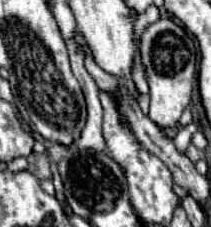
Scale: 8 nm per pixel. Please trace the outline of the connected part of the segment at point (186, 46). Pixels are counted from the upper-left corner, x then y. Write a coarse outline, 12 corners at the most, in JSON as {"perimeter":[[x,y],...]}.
{"perimeter":[[173,19],[141,37],[149,119],[179,123],[191,101],[195,45]]}

